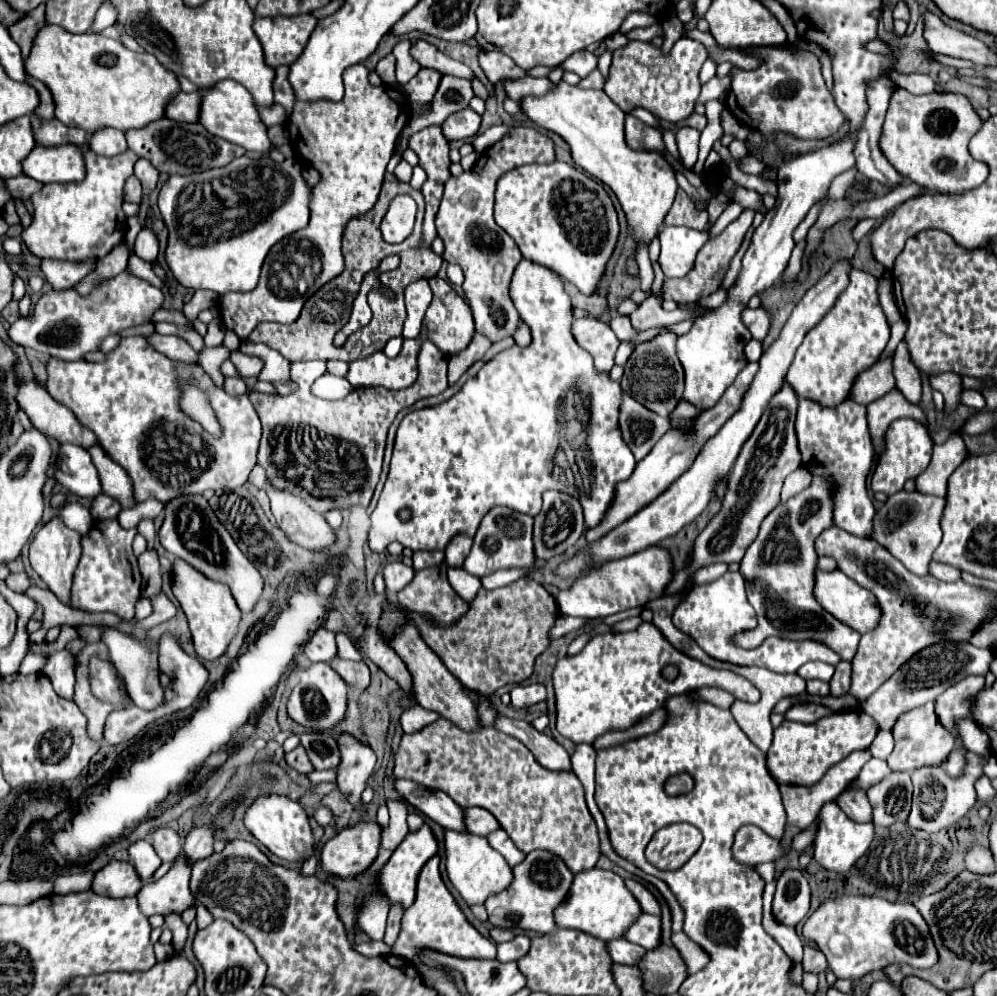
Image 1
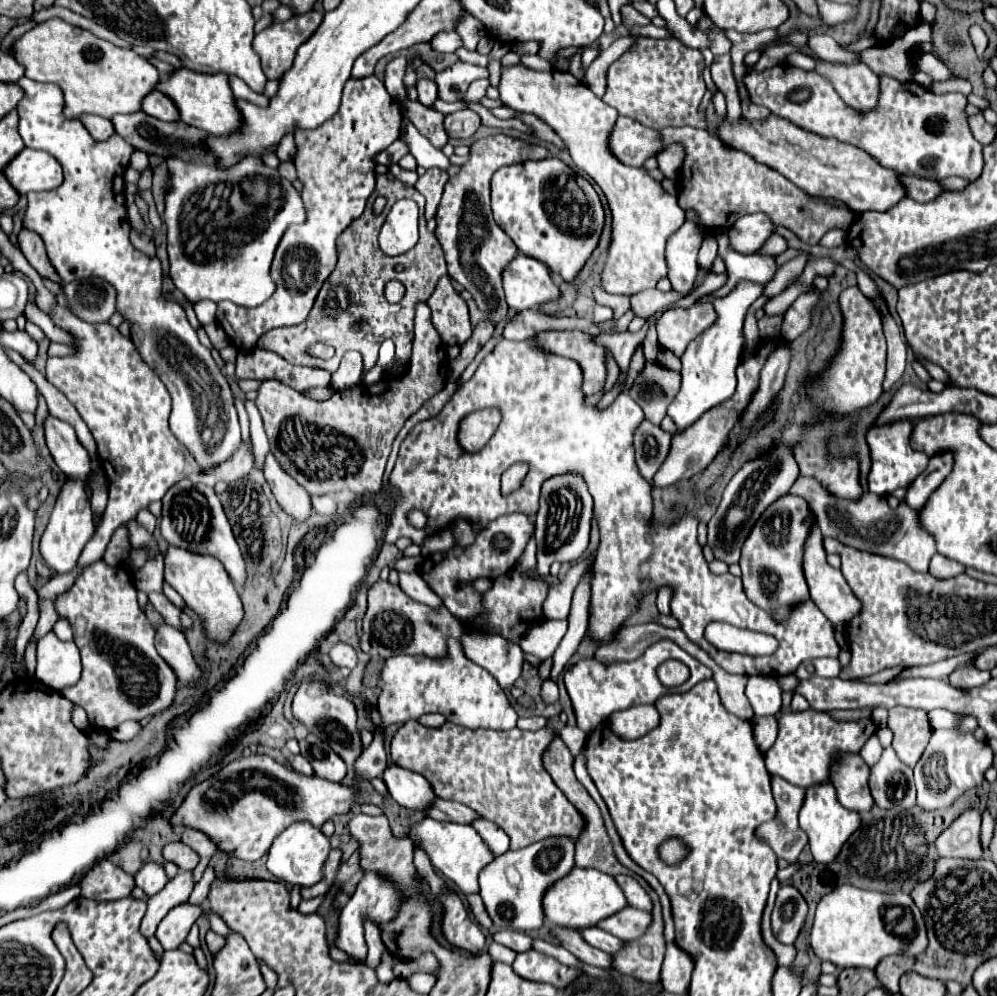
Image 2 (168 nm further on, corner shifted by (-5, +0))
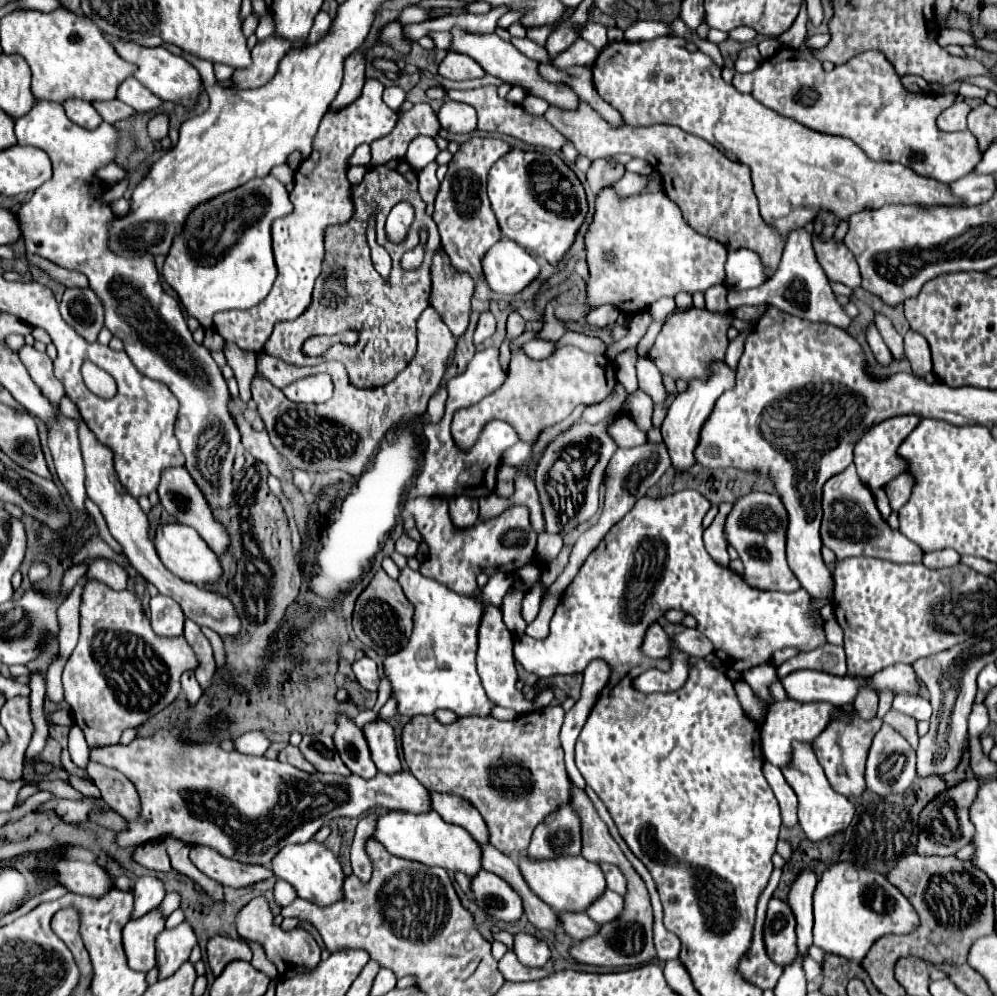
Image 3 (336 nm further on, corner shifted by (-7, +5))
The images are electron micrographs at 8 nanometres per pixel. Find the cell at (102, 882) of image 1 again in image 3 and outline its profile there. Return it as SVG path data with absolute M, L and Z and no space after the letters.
M57 861L53 865L55 881L67 891L89 897L103 897L111 889L111 877L95 863L81 861Z

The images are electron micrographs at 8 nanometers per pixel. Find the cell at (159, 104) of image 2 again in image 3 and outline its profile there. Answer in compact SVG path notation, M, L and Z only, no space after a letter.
M127 77L127 81L123 81L119 85L117 99L123 101L123 103L127 103L127 105L131 105L135 111L151 111L151 109L157 109L161 105L161 99L155 97L153 93L149 93L133 77Z

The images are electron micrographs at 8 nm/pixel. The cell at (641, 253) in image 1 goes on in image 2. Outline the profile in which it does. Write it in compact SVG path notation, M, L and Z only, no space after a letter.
M653 321L644 339L644 354L646 362L658 362L657 353L660 348L657 338L656 321Z

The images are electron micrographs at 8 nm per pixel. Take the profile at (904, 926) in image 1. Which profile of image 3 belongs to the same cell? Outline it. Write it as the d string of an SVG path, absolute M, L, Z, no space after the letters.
M841 861L835 865L829 865L821 879L817 881L815 893L813 893L813 913L815 913L815 927L813 927L813 943L817 947L821 947L827 953L835 953L835 955L843 955L849 961L861 961L869 947L883 935L887 933L909 933L919 925L919 917L915 913L915 909L911 907L911 903L907 901L907 897L901 895L901 891L897 887L893 887L883 875L873 873L871 869L859 869L859 865L849 863L849 861Z

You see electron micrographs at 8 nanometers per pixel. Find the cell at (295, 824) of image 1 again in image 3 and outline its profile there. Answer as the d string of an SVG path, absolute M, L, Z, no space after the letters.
M307 841L303 845L287 845L283 847L271 861L271 869L279 879L285 879L297 891L297 897L315 903L317 907L329 907L343 899L343 869L337 857L317 841Z

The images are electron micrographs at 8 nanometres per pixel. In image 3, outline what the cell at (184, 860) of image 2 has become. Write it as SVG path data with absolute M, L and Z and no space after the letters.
M201 845L191 847L191 861L195 863L195 867L201 873L205 873L207 877L215 879L217 883L233 887L233 889L249 887L253 883L273 877L269 867L245 865L245 863L223 857L221 853L217 853L211 847L201 847Z

